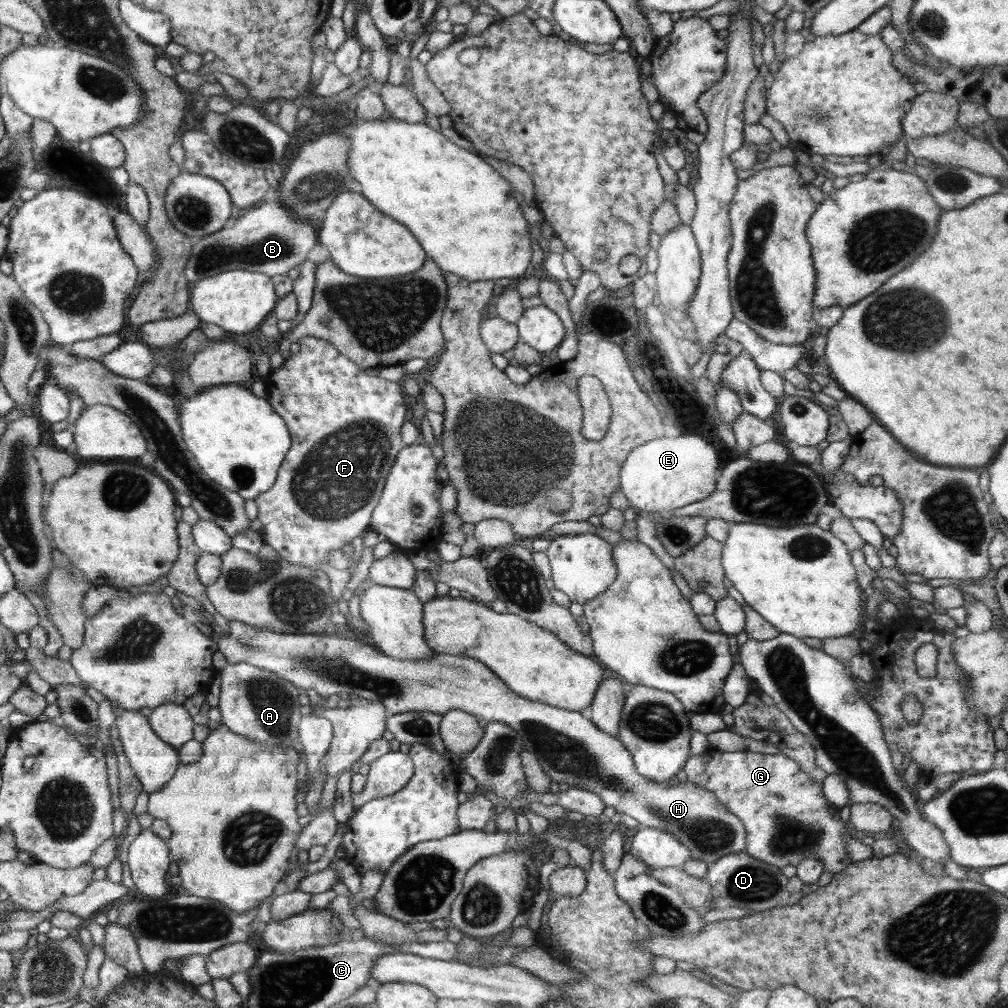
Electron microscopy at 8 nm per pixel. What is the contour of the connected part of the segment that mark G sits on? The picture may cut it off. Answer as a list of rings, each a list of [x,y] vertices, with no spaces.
[[[709,748],[700,755],[688,757],[683,766],[687,780],[709,790],[726,808],[732,812],[746,828],[745,854],[778,868],[788,864],[798,866],[804,859],[822,861],[823,872],[838,874],[850,863],[846,854],[846,828],[839,814],[830,814],[829,802],[826,800],[820,783],[813,781],[799,764],[785,754],[774,752],[720,752]]]

